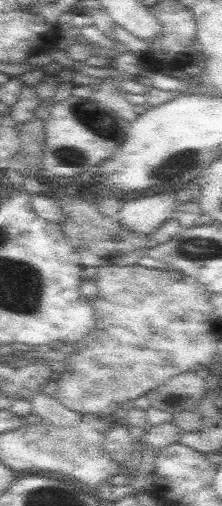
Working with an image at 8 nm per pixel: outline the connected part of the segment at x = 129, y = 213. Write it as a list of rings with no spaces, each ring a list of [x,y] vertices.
[[[165,191],[139,198],[134,195],[126,200],[117,214],[123,229],[145,236],[153,234],[169,218],[173,218],[182,203],[177,201],[177,192]]]

